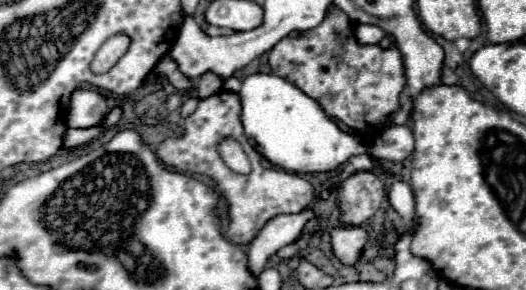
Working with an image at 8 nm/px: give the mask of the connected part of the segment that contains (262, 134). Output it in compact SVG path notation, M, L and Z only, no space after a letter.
M251 74L241 86L241 122L253 148L269 162L291 172L331 172L355 154L367 152L367 144L355 132L343 132L321 106L297 86L277 74Z

